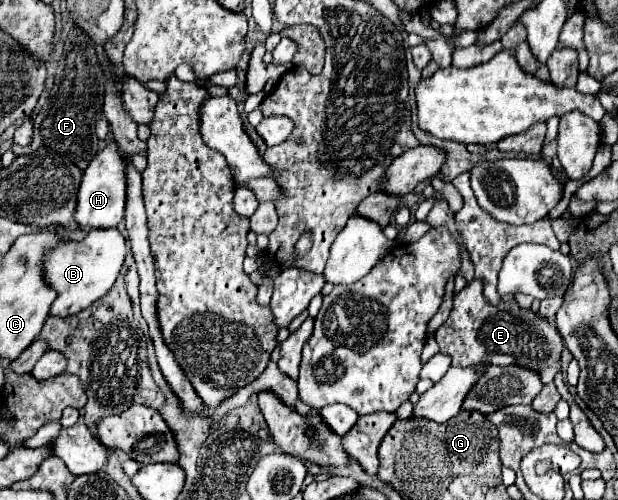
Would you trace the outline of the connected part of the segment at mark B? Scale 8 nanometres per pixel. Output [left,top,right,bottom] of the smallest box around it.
[44,229,126,317]

